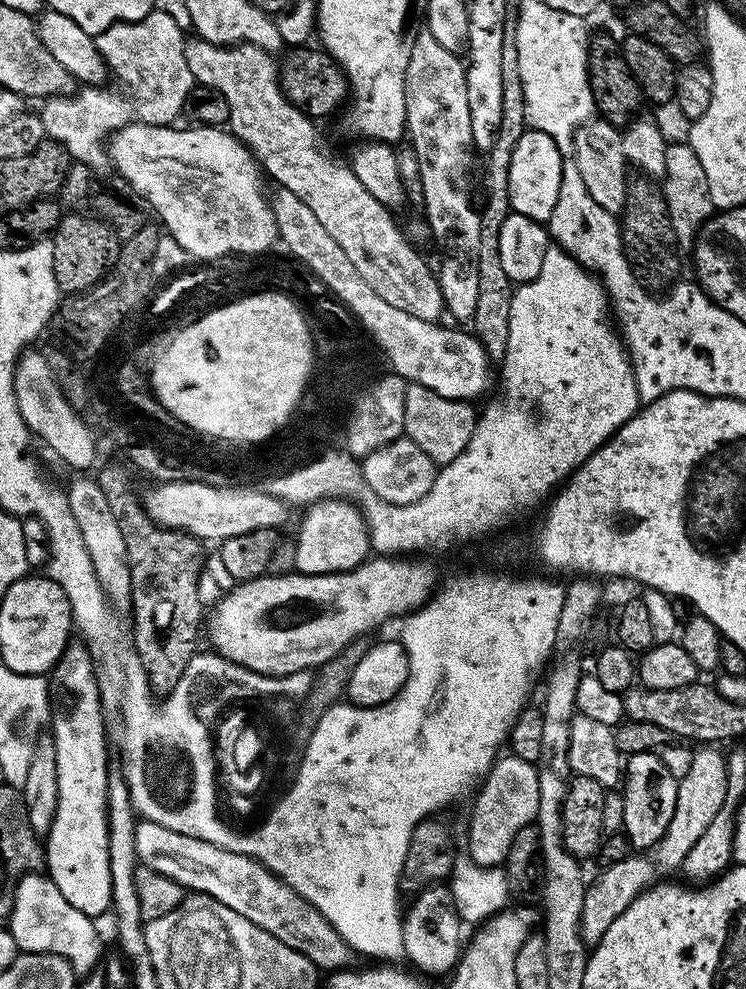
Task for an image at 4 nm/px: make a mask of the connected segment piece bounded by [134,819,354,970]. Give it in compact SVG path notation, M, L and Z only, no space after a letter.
M141 819L135 825L135 830L136 858L143 867L154 869L158 874L173 880L175 884L182 885L185 890L203 892L206 896L213 896L218 902L222 902L222 906L230 906L230 910L242 914L242 918L250 918L250 922L254 922L254 926L258 926L262 930L266 930L266 934L274 934L274 938L278 938L278 942L290 946L290 950L300 952L306 958L310 958L310 962L314 962L317 969L340 970L351 961L348 959L353 959L352 949L333 930L330 922L326 922L326 918L322 918L319 910L310 906L291 886L278 879L269 868L262 866L257 860L252 860L237 852L228 852L225 848L219 848L205 840L187 836L178 830L170 830L166 826L155 824L150 820Z

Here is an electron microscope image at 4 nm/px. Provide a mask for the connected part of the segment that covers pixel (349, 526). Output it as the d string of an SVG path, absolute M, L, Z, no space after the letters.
M322 499L307 509L296 540L297 573L327 576L329 572L350 572L369 559L368 527L361 509L347 499Z

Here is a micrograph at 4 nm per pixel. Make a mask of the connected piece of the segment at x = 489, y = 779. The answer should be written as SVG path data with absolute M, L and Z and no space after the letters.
M504 754L492 765L475 793L476 805L468 820L468 856L471 863L482 868L503 865L508 859L510 842L518 830L529 827L537 819L539 786L542 777L536 773L537 765L513 754Z

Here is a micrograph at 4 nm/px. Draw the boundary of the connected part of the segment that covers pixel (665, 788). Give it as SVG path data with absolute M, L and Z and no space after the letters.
M639 752L627 757L626 775L622 780L622 828L624 832L628 831L629 838L640 847L637 849L651 849L666 834L670 818L674 818L677 783L677 777L666 770L656 752Z

